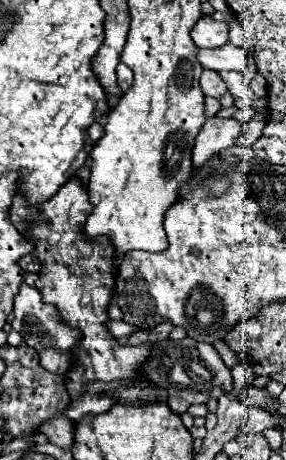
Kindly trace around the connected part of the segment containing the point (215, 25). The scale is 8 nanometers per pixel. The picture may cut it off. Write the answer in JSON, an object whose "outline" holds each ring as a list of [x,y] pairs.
{"outline":[[[202,16],[192,30],[192,40],[198,48],[218,48],[228,42],[230,26],[226,22],[216,22],[212,16]]]}

